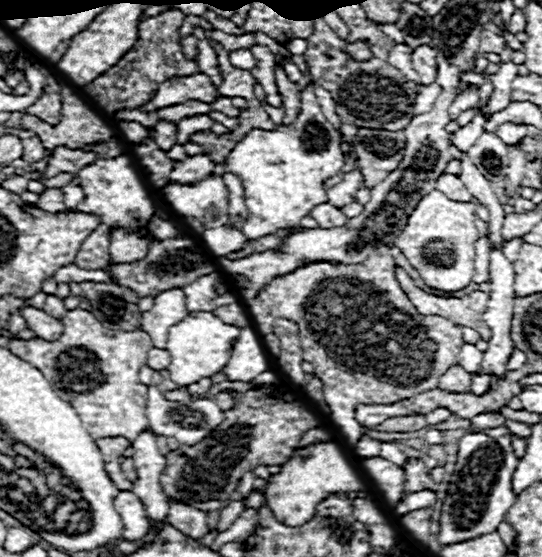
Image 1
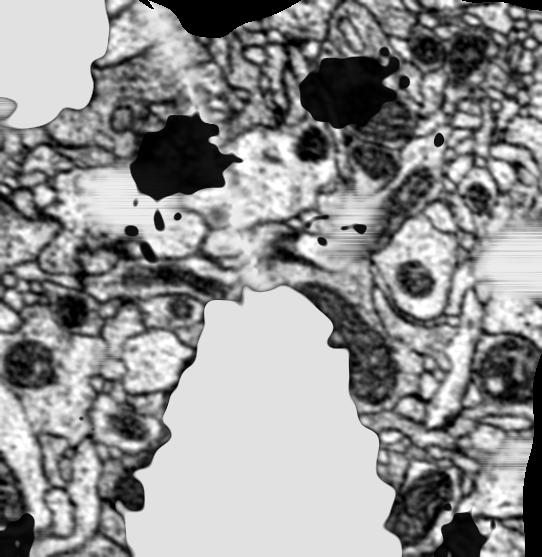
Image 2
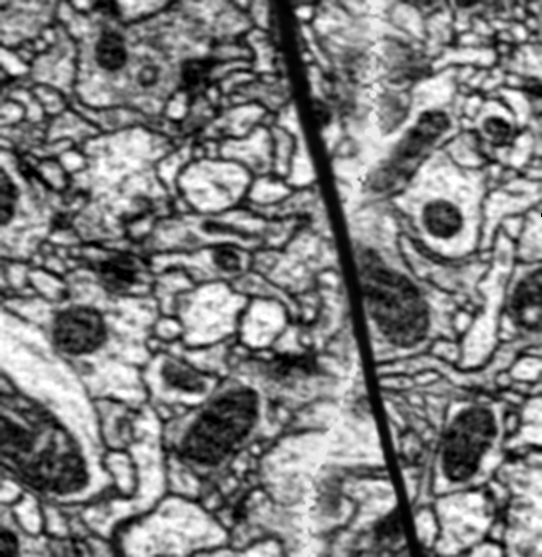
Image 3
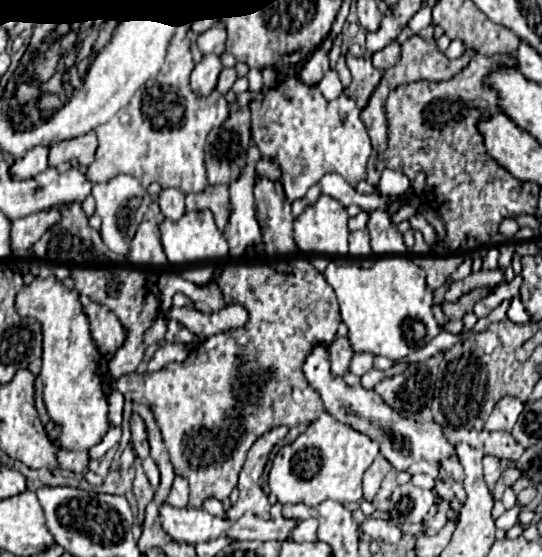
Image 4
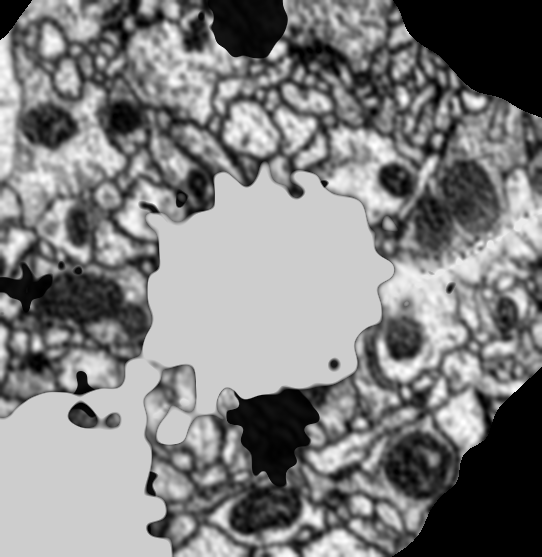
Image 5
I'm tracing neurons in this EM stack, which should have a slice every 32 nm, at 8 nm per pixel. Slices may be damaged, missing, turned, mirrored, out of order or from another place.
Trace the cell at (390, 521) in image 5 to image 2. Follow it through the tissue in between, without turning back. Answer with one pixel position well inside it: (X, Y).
(508, 424)

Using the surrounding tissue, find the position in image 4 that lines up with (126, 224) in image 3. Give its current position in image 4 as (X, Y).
(274, 148)

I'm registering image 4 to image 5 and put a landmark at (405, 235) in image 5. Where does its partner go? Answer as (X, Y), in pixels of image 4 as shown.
(386, 382)

